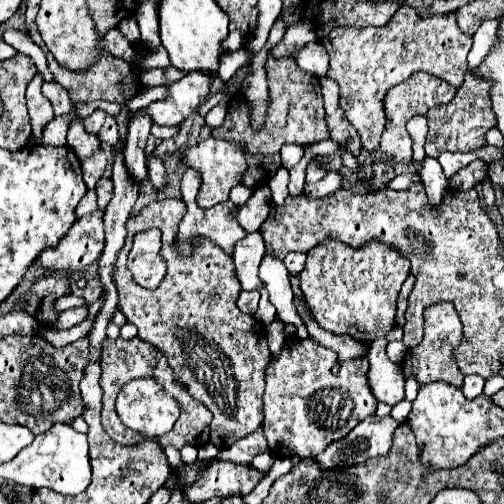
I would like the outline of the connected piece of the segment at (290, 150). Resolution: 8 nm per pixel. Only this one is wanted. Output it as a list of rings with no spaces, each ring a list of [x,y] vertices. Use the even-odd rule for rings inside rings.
[[[284,145],[280,150],[282,166],[289,170],[301,159],[303,152],[304,150],[301,145]]]

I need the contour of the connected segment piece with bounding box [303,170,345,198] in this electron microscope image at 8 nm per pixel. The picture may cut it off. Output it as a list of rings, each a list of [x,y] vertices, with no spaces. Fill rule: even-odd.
[[[331,170],[331,172],[327,174],[327,178],[315,182],[315,184],[305,184],[305,190],[303,190],[303,192],[305,192],[307,196],[321,198],[321,196],[327,196],[327,194],[335,192],[337,188],[341,188],[341,182],[343,182],[343,180],[345,180],[345,178],[343,178],[339,172]]]

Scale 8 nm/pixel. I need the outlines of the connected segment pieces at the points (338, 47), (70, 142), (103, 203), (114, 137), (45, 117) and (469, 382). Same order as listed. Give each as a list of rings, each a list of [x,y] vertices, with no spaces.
[[[399,6],[391,22],[383,28],[333,28],[327,38],[323,38],[323,46],[329,54],[329,70],[327,76],[337,80],[341,86],[341,108],[345,112],[345,118],[357,128],[363,148],[373,152],[379,148],[381,132],[385,128],[386,117],[383,106],[383,98],[387,90],[407,80],[415,72],[427,72],[433,76],[441,76],[441,80],[455,84],[457,88],[463,84],[465,70],[467,70],[467,52],[473,46],[471,36],[463,34],[455,22],[455,14],[445,16],[431,16],[421,20],[409,6]]]
[[[79,118],[69,120],[69,130],[67,130],[67,146],[75,152],[79,160],[91,156],[101,148],[101,142],[97,140],[95,134],[85,134],[85,128]]]
[[[101,178],[99,182],[97,182],[97,200],[99,200],[99,208],[101,210],[105,210],[107,208],[107,204],[109,204],[109,200],[111,200],[111,196],[113,196],[113,182],[111,182],[111,178]]]
[[[107,114],[105,123],[97,135],[101,141],[108,142],[111,145],[111,150],[115,152],[115,146],[119,146],[119,136],[118,126],[113,116]]]
[[[37,74],[29,82],[27,92],[25,92],[29,118],[31,118],[31,126],[33,126],[33,144],[41,144],[41,134],[43,134],[45,126],[53,120],[53,108],[51,108],[49,100],[45,100],[45,96],[41,96],[41,84],[43,84],[43,76]]]
[[[465,376],[465,384],[461,390],[467,398],[477,398],[483,392],[483,384],[485,380],[481,376]]]

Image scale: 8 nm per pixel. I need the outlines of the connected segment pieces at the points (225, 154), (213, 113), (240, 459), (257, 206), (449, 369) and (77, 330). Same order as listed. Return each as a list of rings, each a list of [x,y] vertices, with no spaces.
[[[209,138],[209,140],[203,140],[201,144],[193,146],[193,148],[187,148],[185,152],[185,166],[191,166],[191,168],[197,168],[201,172],[201,188],[199,188],[199,194],[197,194],[197,204],[201,208],[211,208],[219,202],[225,202],[229,198],[229,190],[233,186],[237,186],[247,170],[247,162],[245,162],[245,152],[239,144],[229,144],[227,140],[217,140],[217,138]]]
[[[219,102],[215,108],[209,110],[209,114],[205,116],[205,124],[209,128],[219,128],[225,120],[225,114],[227,114],[227,102]]]
[[[259,428],[257,432],[253,432],[253,436],[245,436],[241,440],[237,440],[233,446],[219,450],[215,460],[231,460],[231,462],[243,464],[243,462],[251,462],[257,454],[261,454],[265,450],[267,450],[267,440]]]
[[[269,186],[255,188],[253,196],[237,212],[239,226],[245,232],[259,230],[261,224],[263,224],[263,220],[269,216],[269,208],[271,208],[271,190],[269,190]]]
[[[437,304],[437,308],[429,308],[424,312],[424,336],[423,342],[411,350],[407,350],[403,358],[403,376],[405,380],[413,376],[419,386],[431,384],[431,382],[447,382],[451,386],[461,388],[463,374],[459,372],[455,360],[453,360],[453,348],[461,342],[461,320],[449,304]]]
[[[87,318],[87,320],[83,320],[81,324],[77,324],[77,326],[69,328],[69,330],[41,328],[37,334],[39,334],[39,338],[45,338],[51,346],[53,346],[53,344],[55,344],[55,346],[67,346],[67,344],[71,344],[71,342],[87,336],[87,332],[89,332],[91,326],[93,326],[93,318]]]

